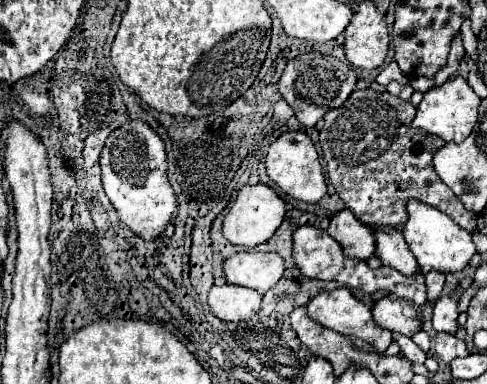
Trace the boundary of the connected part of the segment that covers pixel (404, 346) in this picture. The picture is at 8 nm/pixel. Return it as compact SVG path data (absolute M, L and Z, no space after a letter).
M394 333L394 341L398 341L400 351L402 351L402 355L404 355L408 361L412 361L412 363L424 363L424 361L426 361L426 353L424 353L410 337L400 335L400 333Z

